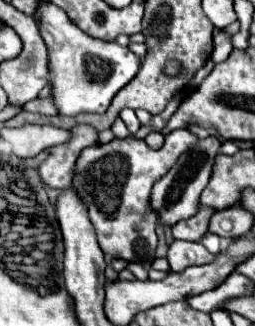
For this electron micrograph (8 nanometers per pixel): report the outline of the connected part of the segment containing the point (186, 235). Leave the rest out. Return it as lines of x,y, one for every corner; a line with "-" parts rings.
199,205
197,213
193,217
177,221
173,225
173,237
175,239
185,239
185,241
199,241
207,233
209,219
213,217
213,213
217,213
213,207

